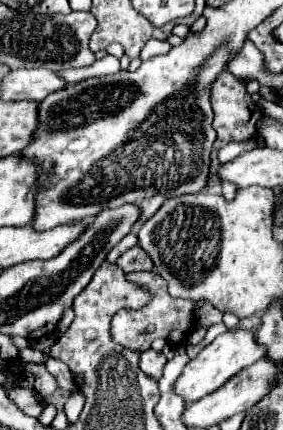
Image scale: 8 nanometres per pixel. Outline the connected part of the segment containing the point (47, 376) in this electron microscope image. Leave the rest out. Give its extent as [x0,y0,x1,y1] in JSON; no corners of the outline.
[25,363,59,399]

